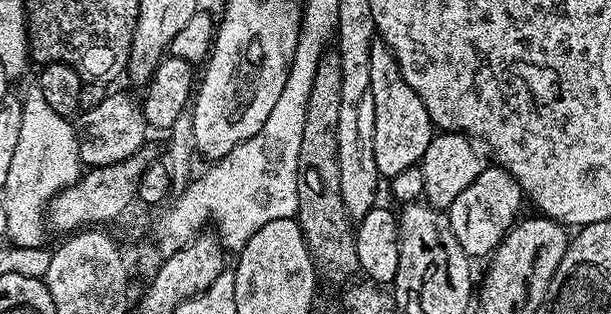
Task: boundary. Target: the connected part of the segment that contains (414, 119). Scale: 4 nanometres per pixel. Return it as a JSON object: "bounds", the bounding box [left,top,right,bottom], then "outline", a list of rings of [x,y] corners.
{"bounds":[370,41,434,177],"outline":[[[379,41],[373,43],[370,49],[370,89],[374,89],[374,161],[378,164],[381,177],[391,177],[402,173],[402,169],[410,169],[419,164],[420,158],[426,153],[426,145],[430,145],[434,128],[426,113],[426,105],[422,105],[418,93],[406,85],[392,50]]]}

